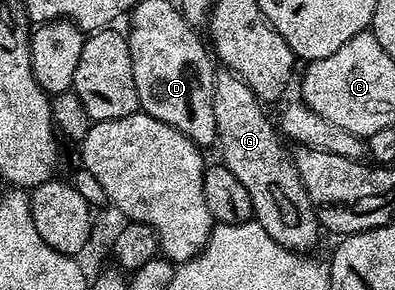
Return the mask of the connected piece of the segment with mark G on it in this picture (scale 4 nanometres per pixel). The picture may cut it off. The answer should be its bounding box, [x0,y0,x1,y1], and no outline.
[212,69,320,252]

